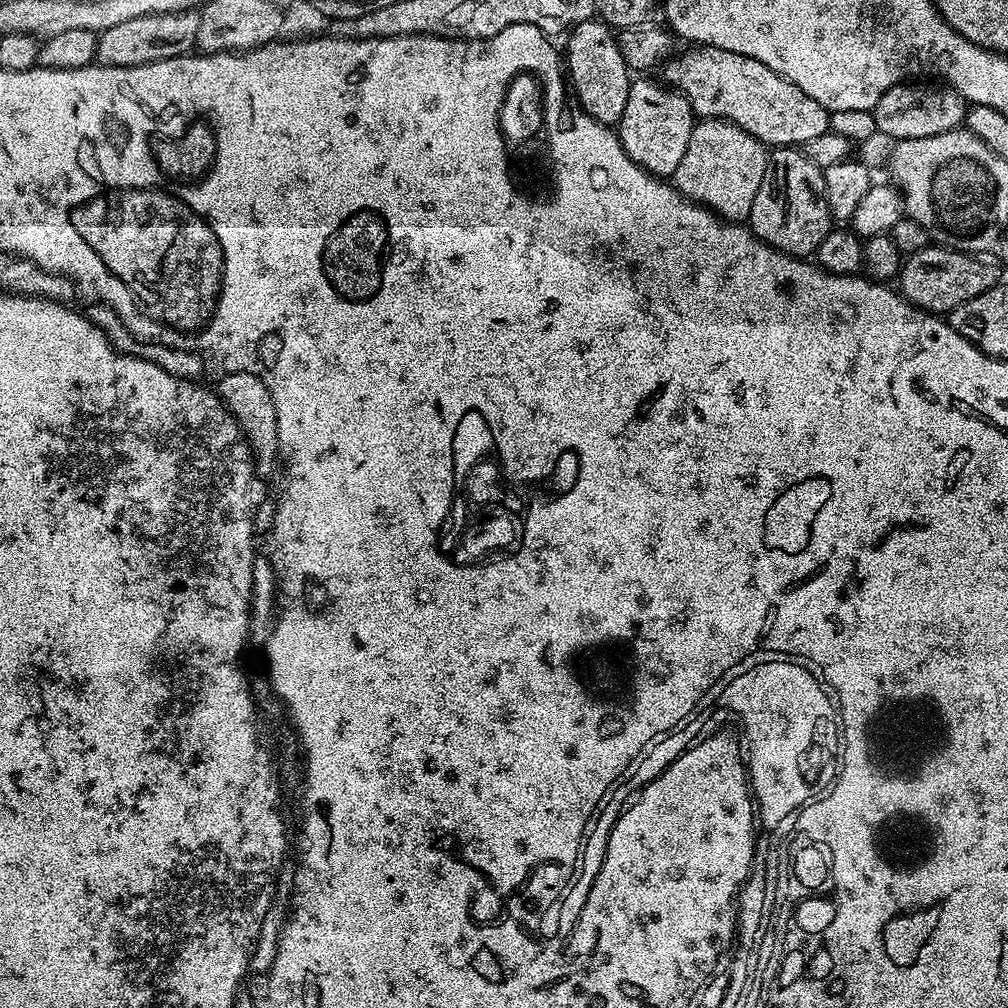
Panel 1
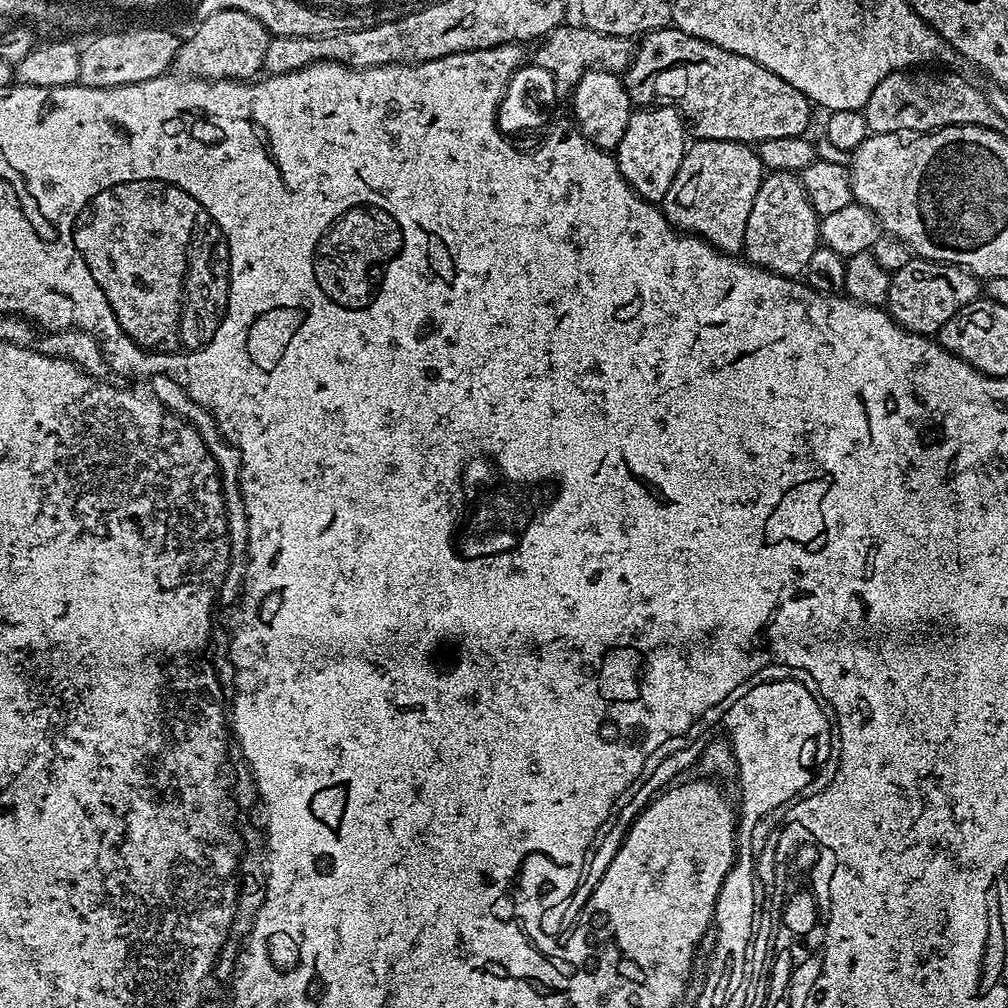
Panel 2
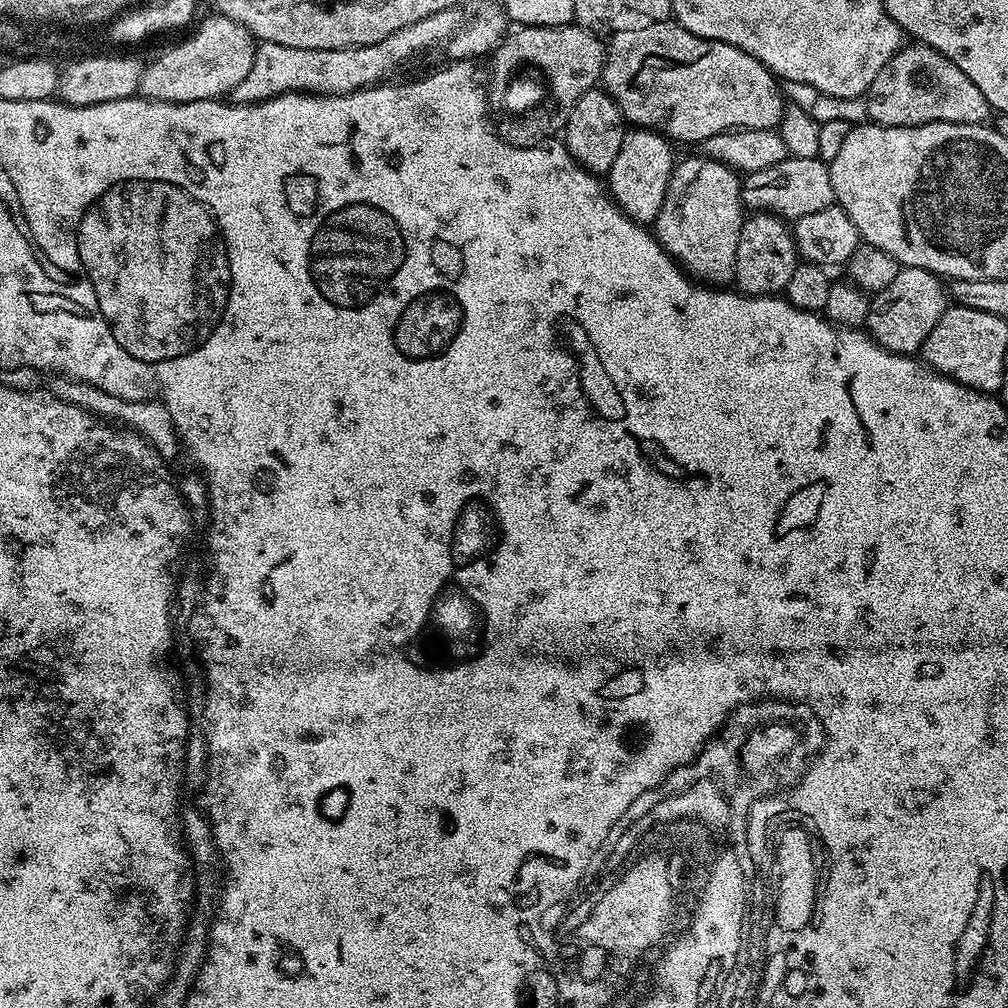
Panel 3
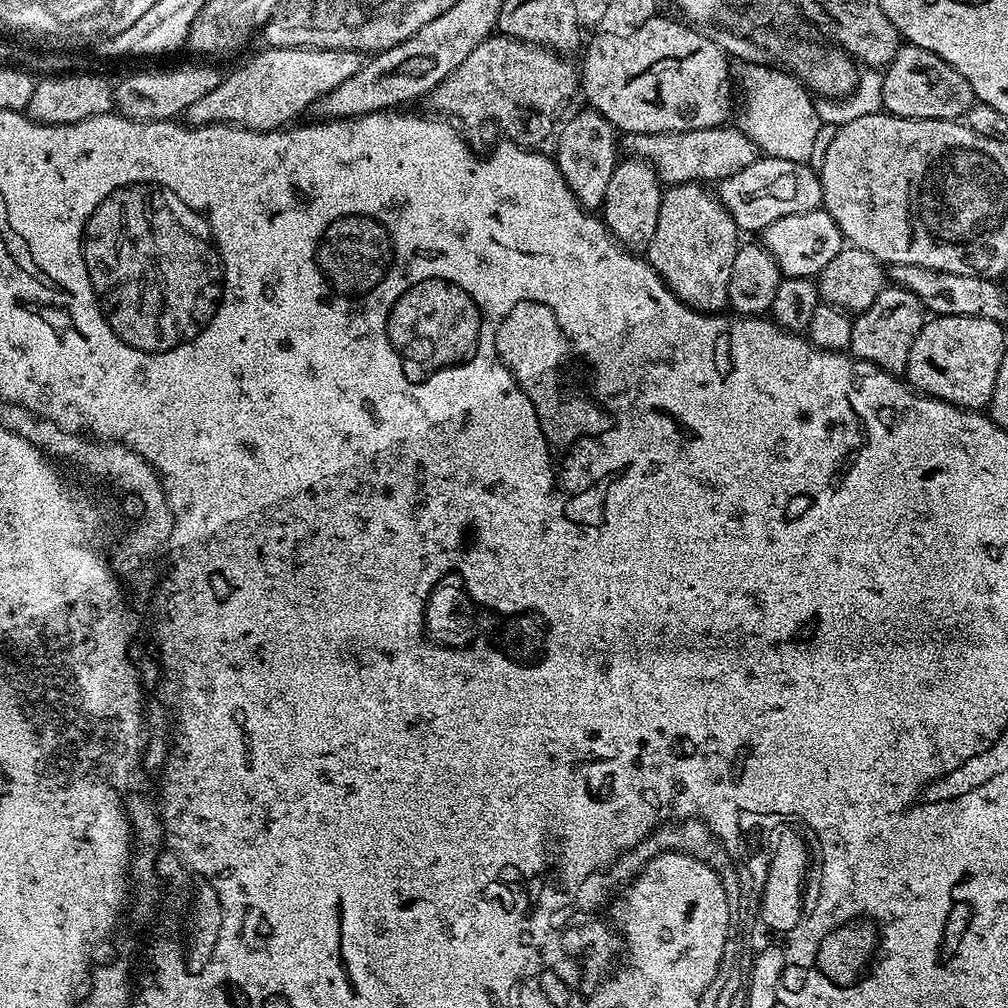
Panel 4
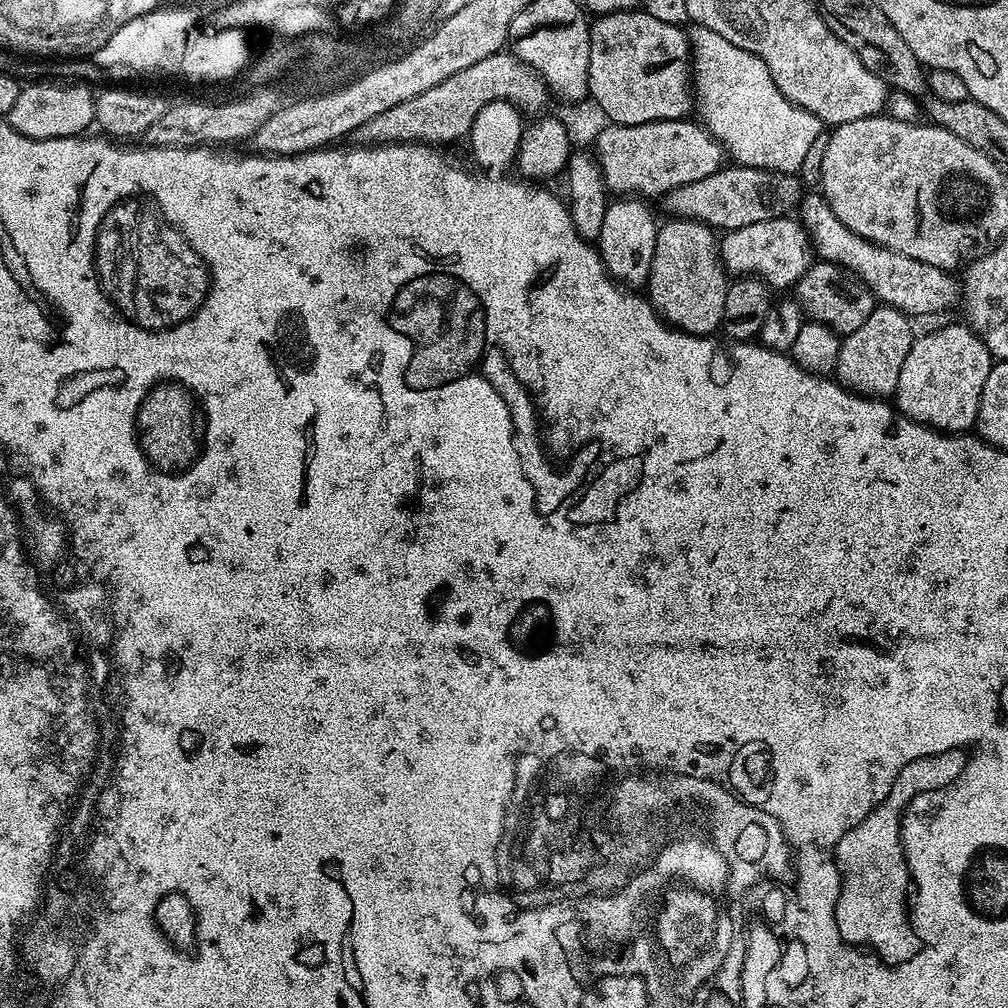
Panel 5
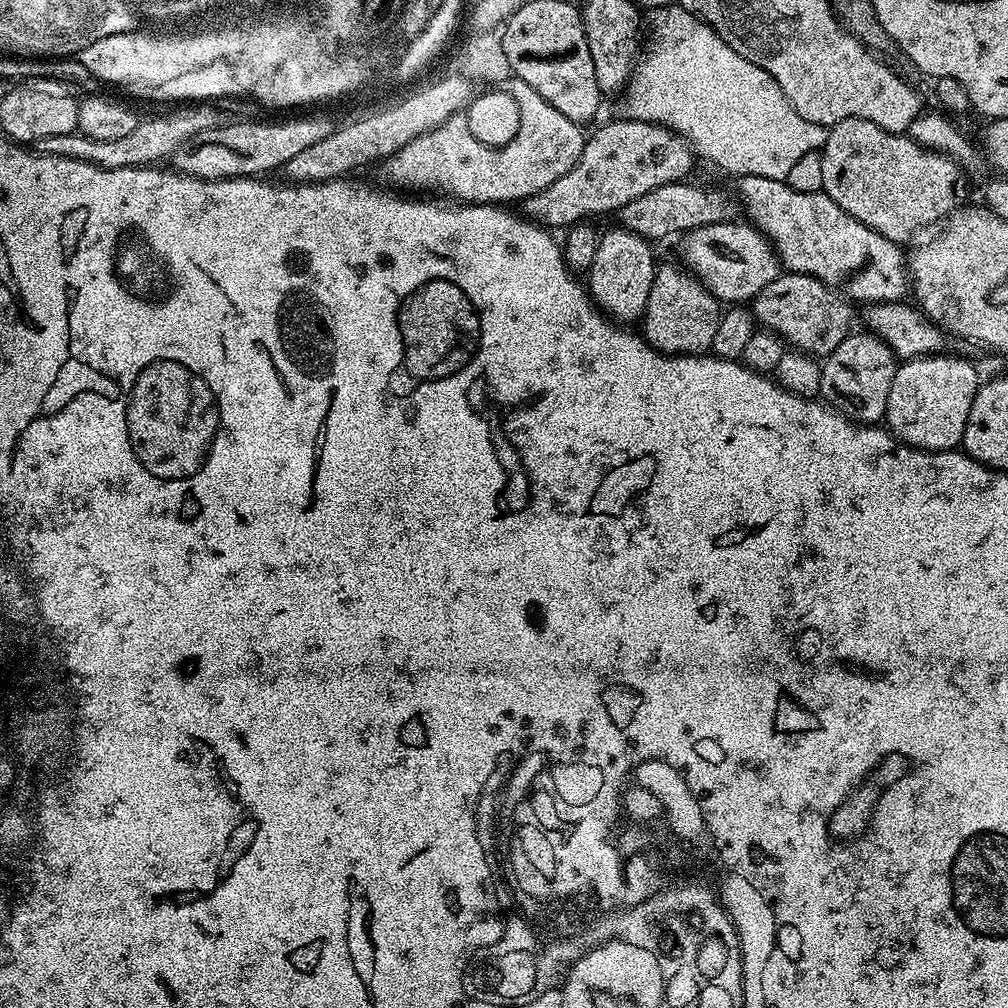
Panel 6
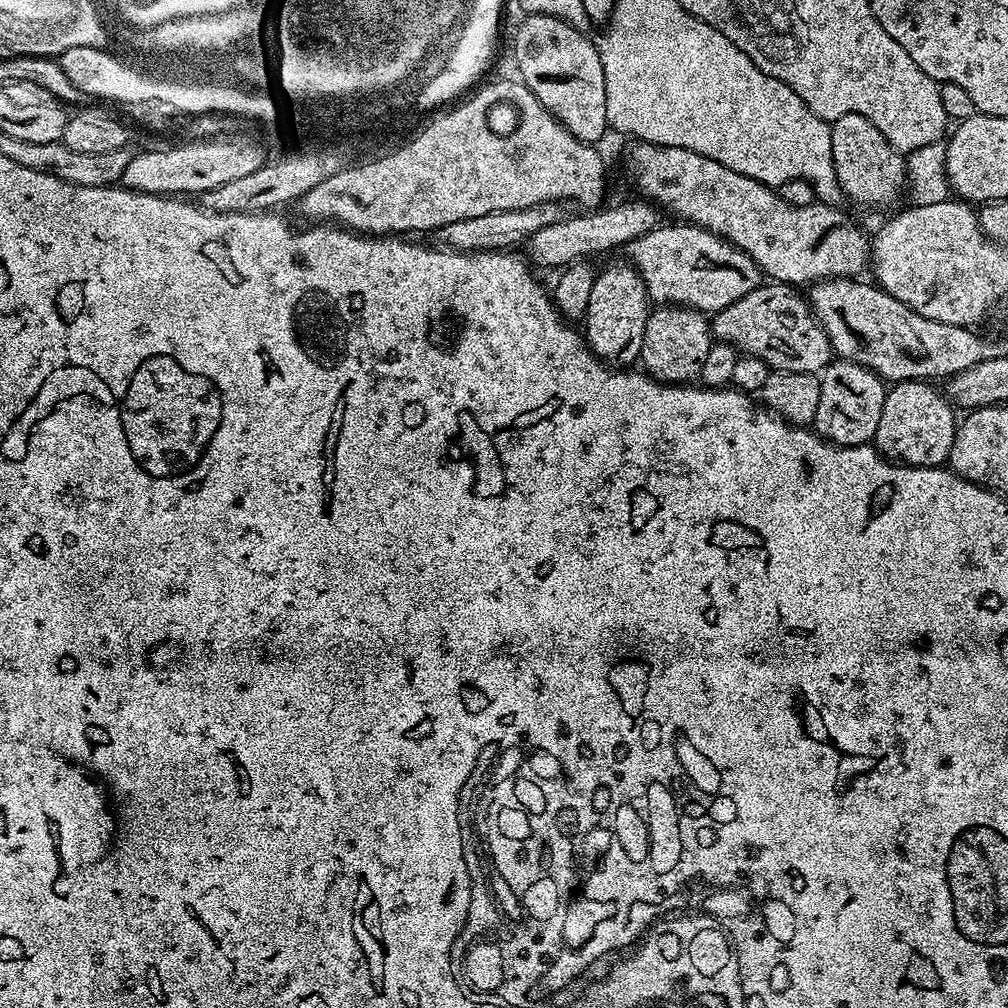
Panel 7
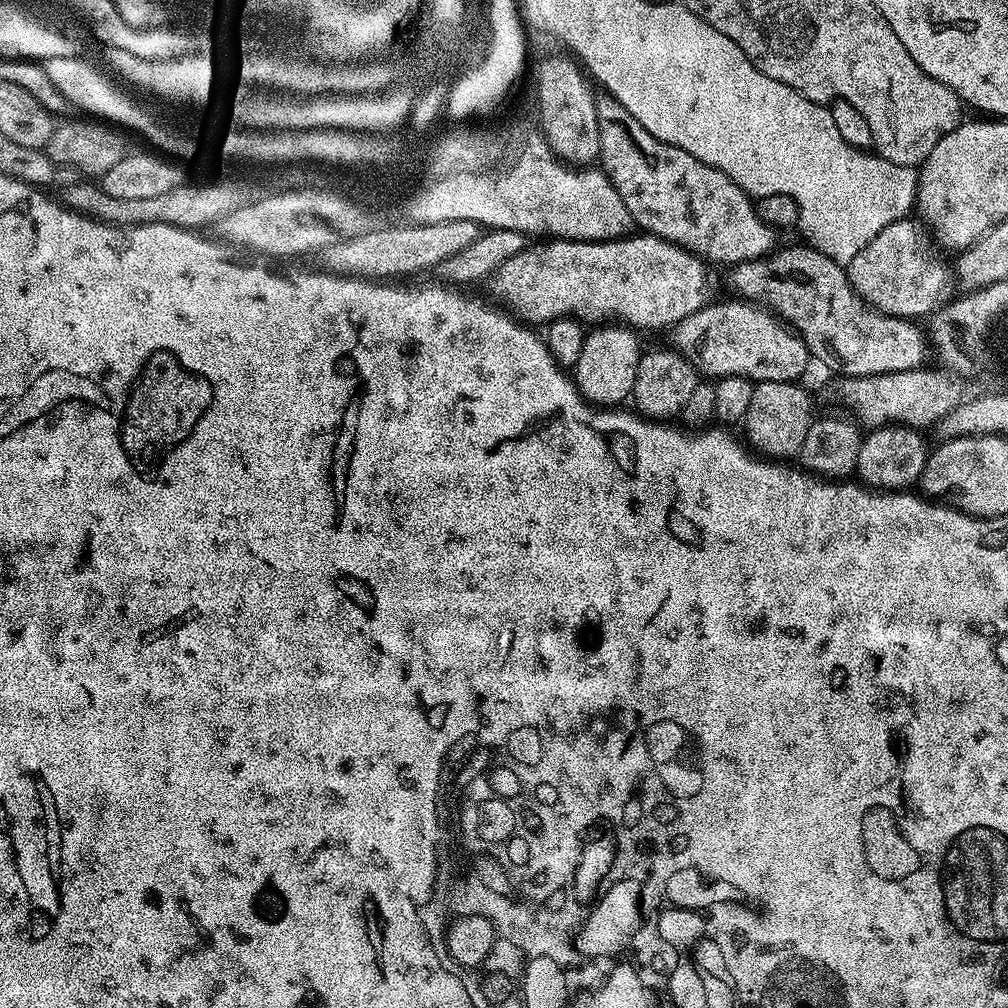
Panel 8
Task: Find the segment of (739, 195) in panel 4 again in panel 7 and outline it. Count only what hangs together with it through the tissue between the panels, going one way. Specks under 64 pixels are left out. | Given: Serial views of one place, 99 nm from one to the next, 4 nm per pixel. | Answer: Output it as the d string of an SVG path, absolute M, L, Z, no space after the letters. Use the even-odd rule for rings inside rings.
M643 198L635 199L624 200L621 204L609 203L595 210L584 210L579 213L581 216L572 216L569 220L568 217L561 218L550 226L542 226L542 230L530 234L526 241L527 259L537 269L560 270L575 260L592 258L595 252L608 252L611 248L623 249L634 242L634 238L642 238L642 234L659 228L662 223L662 212L657 205Z

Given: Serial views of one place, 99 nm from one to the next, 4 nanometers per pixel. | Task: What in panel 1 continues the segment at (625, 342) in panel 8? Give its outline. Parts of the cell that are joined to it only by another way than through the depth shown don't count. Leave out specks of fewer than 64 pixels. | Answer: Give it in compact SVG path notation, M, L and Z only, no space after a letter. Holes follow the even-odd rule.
M652 78L633 79L626 98L626 110L622 110L618 135L628 157L649 176L671 178L690 142L694 123L692 104L676 89L648 79Z

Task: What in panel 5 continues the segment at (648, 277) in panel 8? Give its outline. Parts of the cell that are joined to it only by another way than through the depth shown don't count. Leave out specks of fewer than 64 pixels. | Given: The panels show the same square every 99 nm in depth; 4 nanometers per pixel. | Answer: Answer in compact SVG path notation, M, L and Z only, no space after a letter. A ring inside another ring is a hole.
M791 215L725 231L719 241L720 261L733 277L754 276L773 290L791 289L814 263L814 249L808 238L808 231L799 219Z

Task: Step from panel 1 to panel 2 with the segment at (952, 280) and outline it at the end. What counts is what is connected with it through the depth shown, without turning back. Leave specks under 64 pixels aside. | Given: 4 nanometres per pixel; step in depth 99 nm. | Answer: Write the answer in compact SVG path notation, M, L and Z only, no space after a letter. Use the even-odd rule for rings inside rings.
M910 258L906 266L891 273L891 278L886 311L907 332L917 332L920 336L935 337L940 328L946 326L954 314L958 314L958 310L972 303L982 292L981 281L971 276L967 268L943 264L937 260Z

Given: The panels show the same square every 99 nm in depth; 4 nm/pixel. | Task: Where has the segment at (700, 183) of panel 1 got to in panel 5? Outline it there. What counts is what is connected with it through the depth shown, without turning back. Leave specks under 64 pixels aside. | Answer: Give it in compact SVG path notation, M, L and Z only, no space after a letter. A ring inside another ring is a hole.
M668 218L656 230L646 295L665 324L692 336L712 336L723 325L729 273L720 261L717 233L701 220Z

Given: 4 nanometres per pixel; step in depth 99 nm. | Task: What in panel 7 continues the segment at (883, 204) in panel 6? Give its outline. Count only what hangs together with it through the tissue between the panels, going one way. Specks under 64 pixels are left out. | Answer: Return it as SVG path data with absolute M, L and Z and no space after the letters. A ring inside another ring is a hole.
M851 112L831 121L831 125L834 174L845 197L849 196L854 203L865 204L868 208L880 208L890 203L899 192L905 191L905 157L889 146L874 122L862 114Z

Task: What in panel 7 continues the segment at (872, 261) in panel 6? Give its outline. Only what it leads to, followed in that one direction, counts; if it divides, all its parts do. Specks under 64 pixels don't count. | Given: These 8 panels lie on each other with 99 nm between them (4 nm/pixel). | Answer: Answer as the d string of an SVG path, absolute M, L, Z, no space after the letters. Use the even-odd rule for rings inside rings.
M633 143L633 148L624 156L624 164L636 183L641 197L652 201L665 213L673 212L680 222L696 224L716 232L729 240L735 248L740 248L760 267L761 273L769 281L790 284L793 286L811 285L818 280L831 280L834 276L856 278L863 268L870 264L870 236L864 233L850 217L839 212L839 207L823 202L810 206L794 206L781 198L779 191L758 182L754 178L746 178L746 174L738 174L710 158L685 148L662 148L658 144Z

